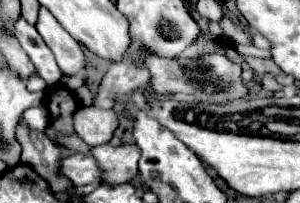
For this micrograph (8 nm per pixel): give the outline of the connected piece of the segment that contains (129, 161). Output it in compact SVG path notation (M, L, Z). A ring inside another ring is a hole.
M98 145L92 147L92 155L102 171L102 185L112 185L112 183L128 183L136 173L138 173L138 159L140 159L140 149L136 145L122 145L122 147L112 147L108 145Z

